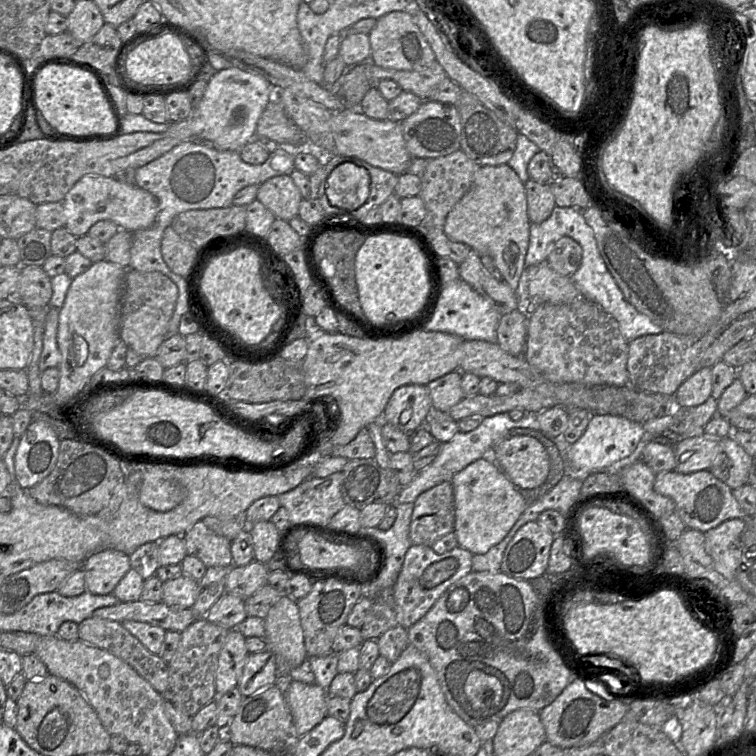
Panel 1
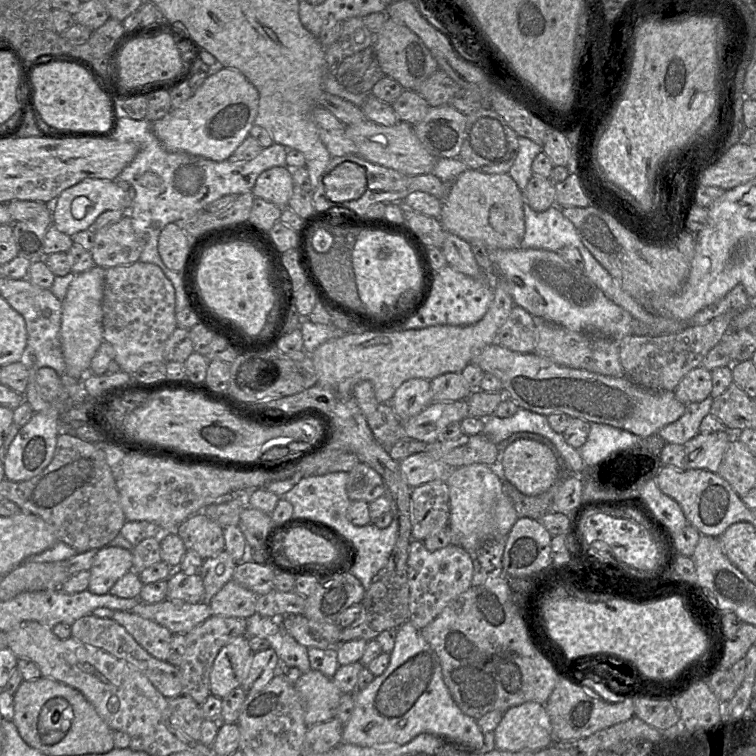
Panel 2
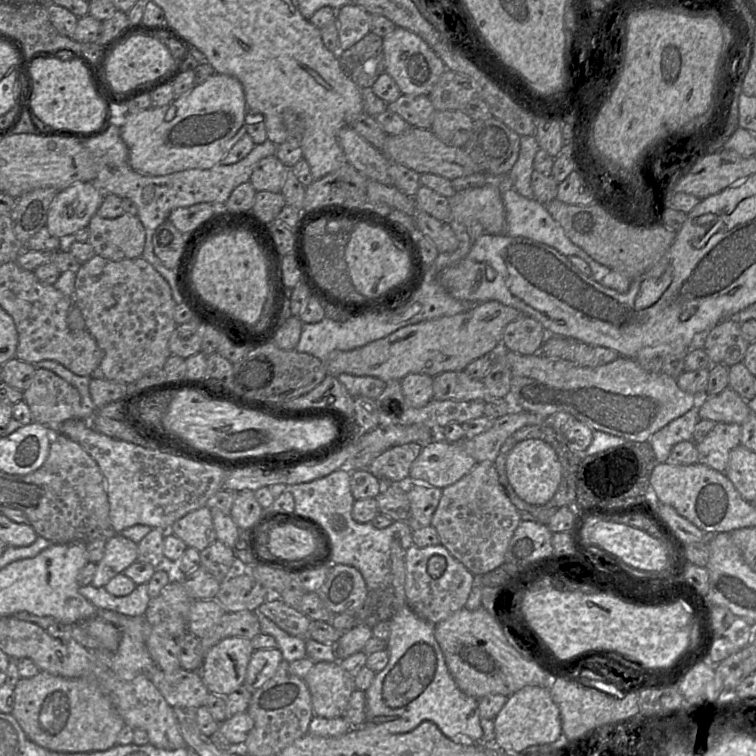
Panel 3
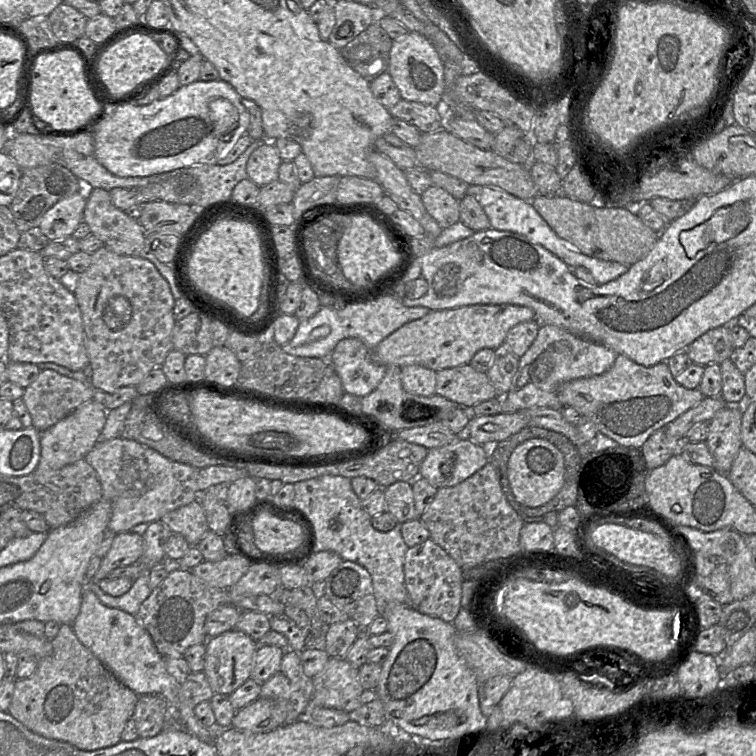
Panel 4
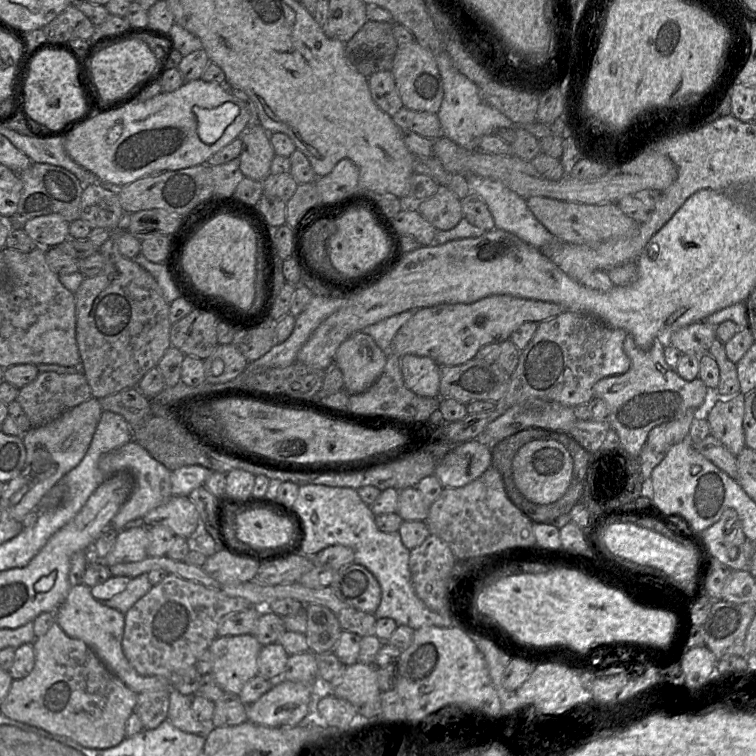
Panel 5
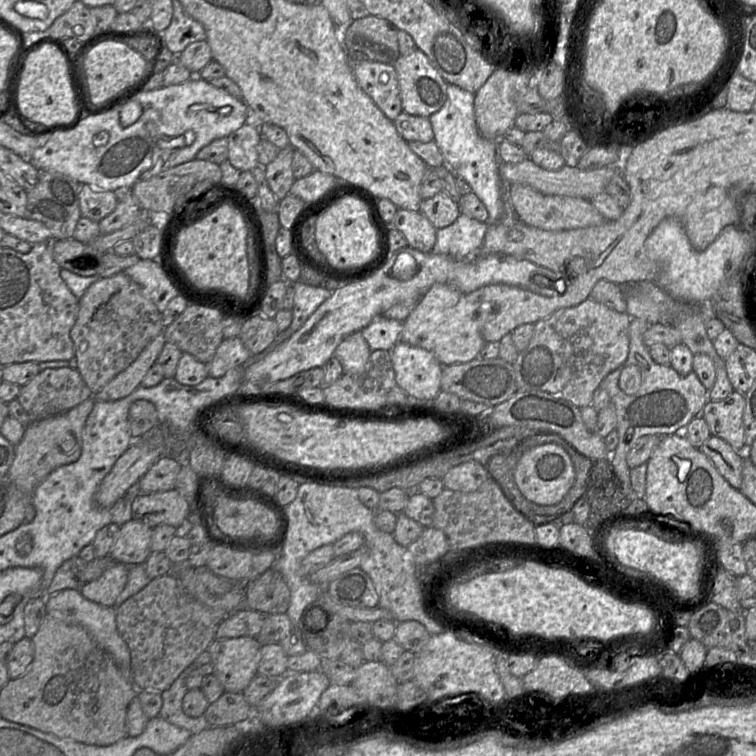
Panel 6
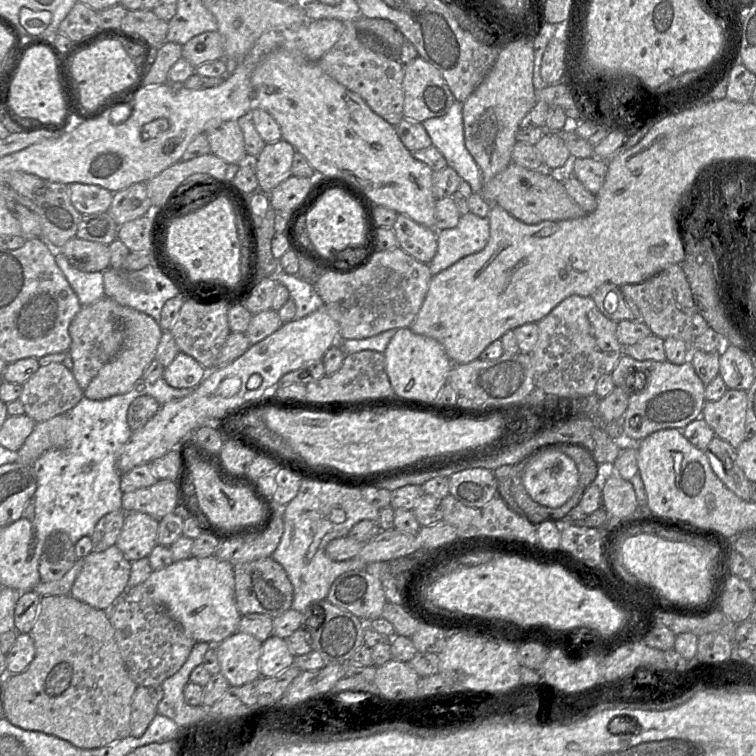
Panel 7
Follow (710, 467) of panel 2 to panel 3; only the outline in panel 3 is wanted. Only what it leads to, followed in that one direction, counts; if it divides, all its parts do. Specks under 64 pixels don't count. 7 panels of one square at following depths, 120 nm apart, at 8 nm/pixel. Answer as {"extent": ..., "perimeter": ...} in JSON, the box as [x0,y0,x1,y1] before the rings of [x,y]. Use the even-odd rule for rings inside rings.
{"extent":[696,423,740,472],"perimeter":[[[716,423],[704,439],[696,443],[698,463],[724,472],[731,450],[740,445],[740,435],[740,424]]]}

